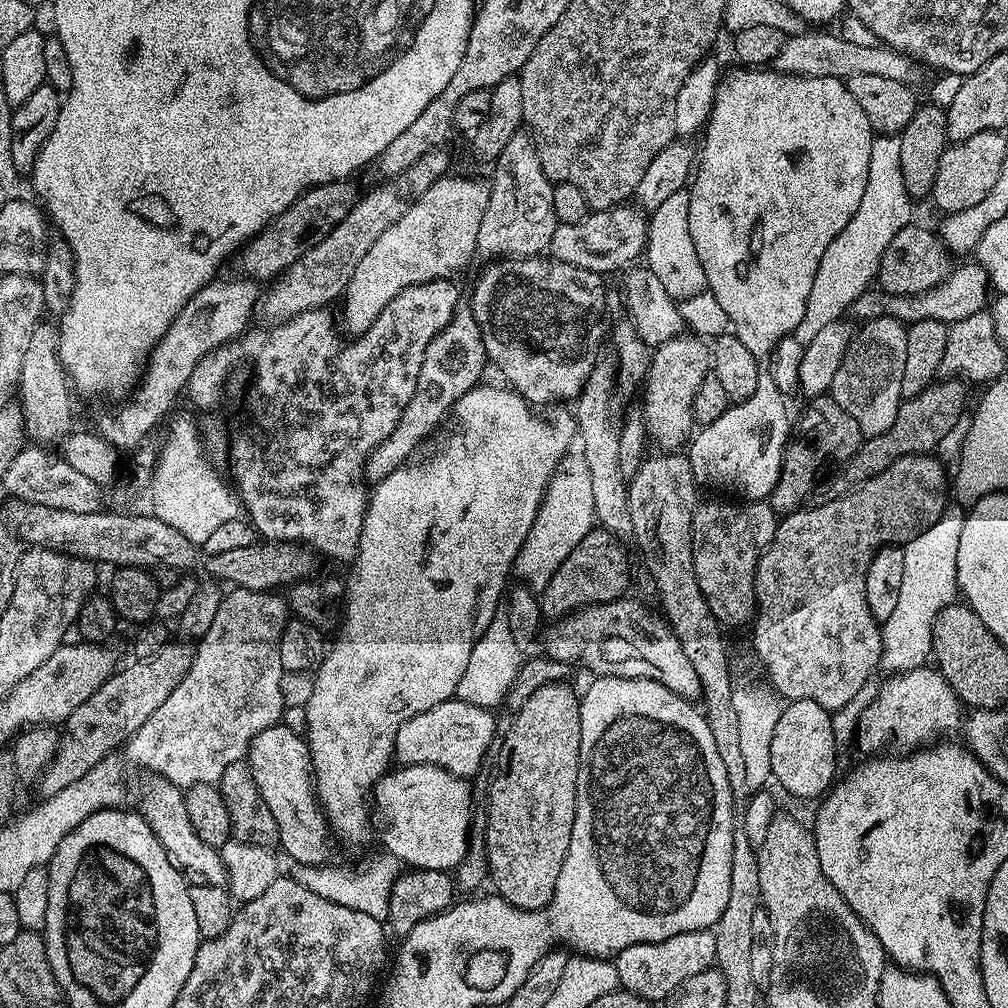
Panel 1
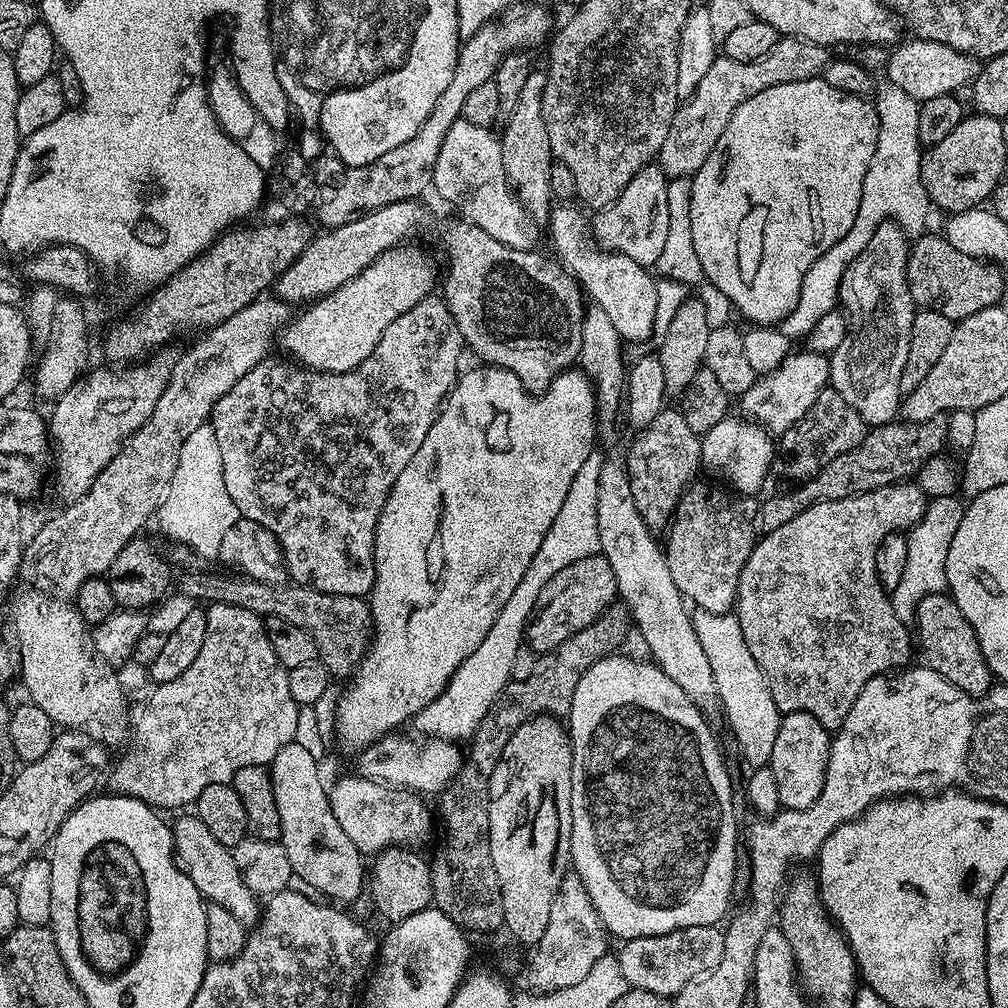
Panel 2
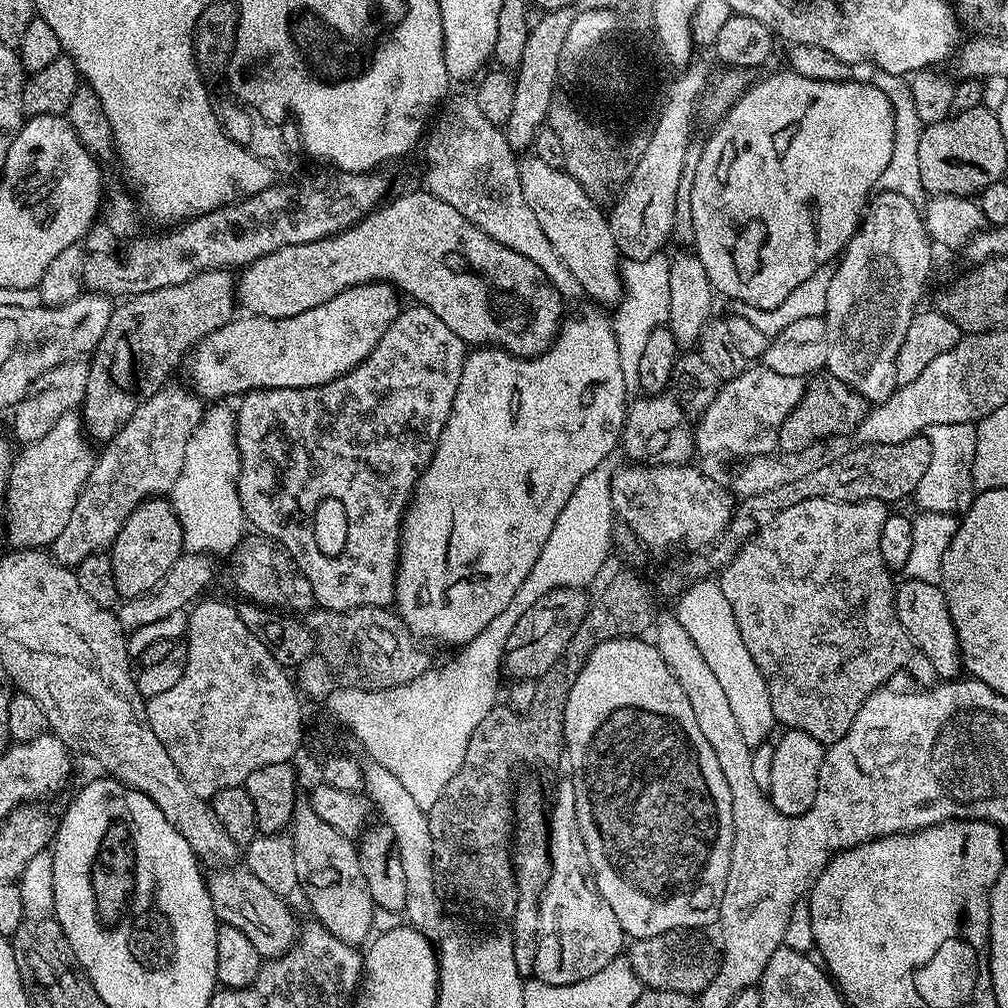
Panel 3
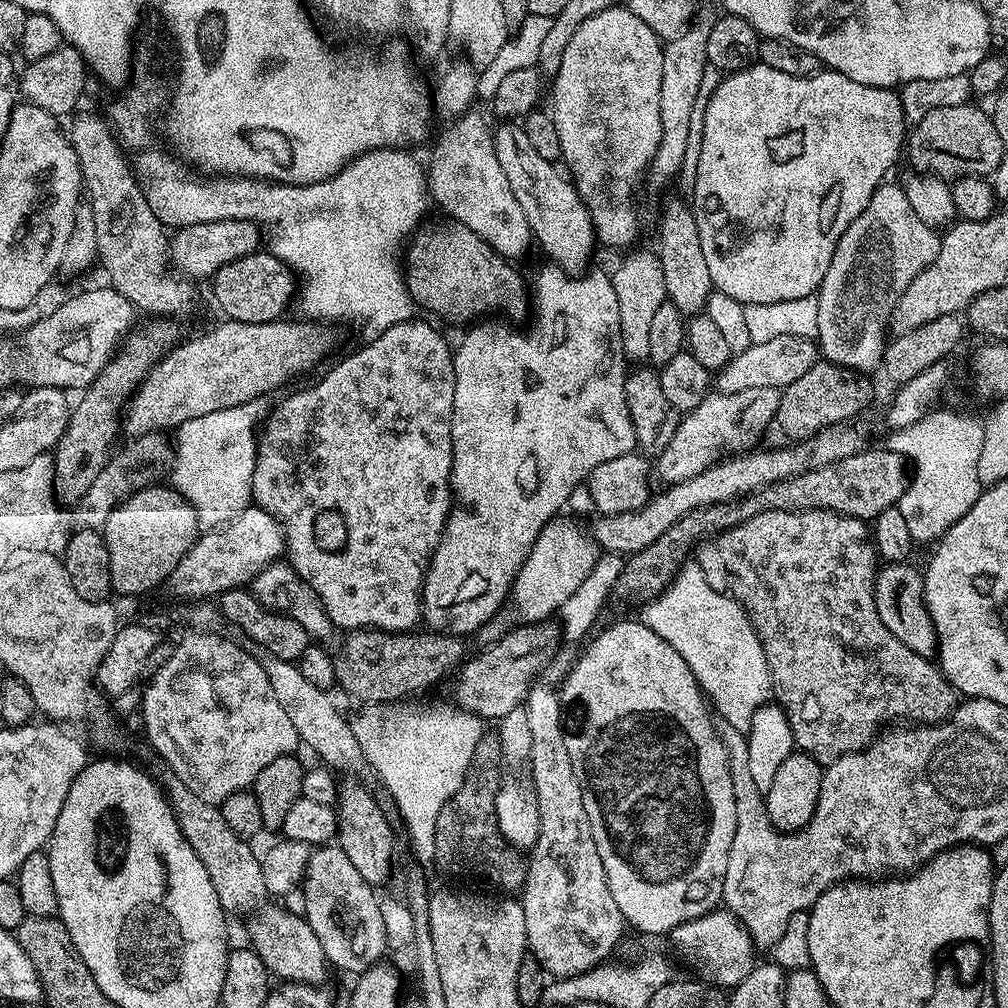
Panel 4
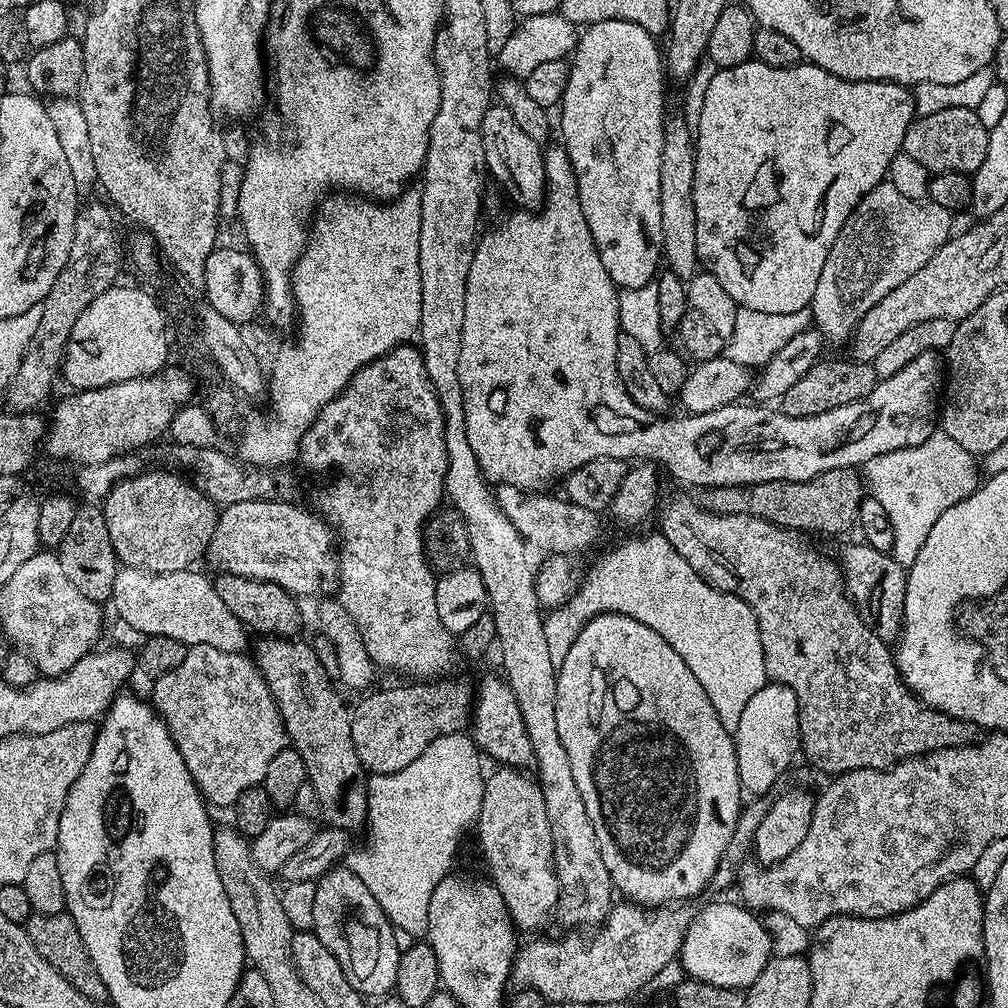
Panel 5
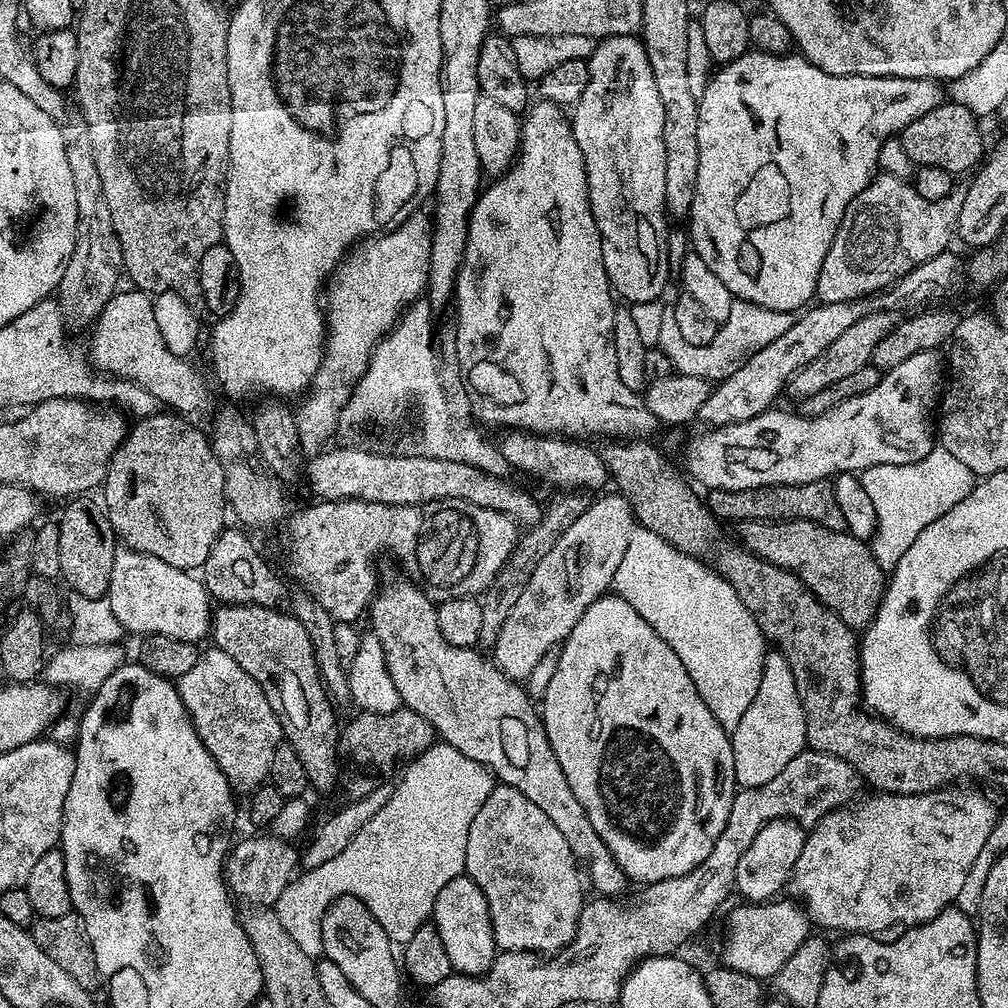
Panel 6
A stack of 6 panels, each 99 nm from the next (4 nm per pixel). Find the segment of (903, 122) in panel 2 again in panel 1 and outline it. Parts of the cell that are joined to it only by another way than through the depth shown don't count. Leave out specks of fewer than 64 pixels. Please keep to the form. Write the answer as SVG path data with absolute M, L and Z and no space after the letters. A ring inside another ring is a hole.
M877 135L870 146L870 170L866 178L866 194L862 194L862 206L858 206L846 230L826 246L826 254L822 254L822 262L818 262L814 286L806 302L806 314L802 314L802 322L798 322L794 333L798 342L808 344L824 327L837 323L849 311L851 303L870 288L877 279L880 259L890 244L890 238L913 223L912 204L913 197L906 190L906 182L902 182L899 135Z

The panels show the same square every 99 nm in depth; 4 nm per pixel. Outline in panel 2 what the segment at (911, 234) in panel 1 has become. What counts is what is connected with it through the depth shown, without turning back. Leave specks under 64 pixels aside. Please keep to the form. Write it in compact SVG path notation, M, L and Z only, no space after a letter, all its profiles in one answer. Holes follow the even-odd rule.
M921 235L917 239L921 240L917 244L915 241L908 250L908 289L917 309L946 314L946 318L959 322L970 318L970 314L978 314L978 310L997 307L1003 301L1000 299L1004 296L1004 276L997 265L954 250L943 235L928 235Z

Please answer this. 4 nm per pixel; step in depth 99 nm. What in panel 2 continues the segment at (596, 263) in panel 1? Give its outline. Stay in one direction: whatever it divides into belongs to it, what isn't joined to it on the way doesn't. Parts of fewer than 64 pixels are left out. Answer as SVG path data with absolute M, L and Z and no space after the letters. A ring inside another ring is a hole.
M658 163L645 166L610 207L599 209L591 217L590 232L596 235L595 243L606 252L617 252L626 254L626 258L634 258L634 262L643 268L655 266L670 230L670 213L666 207L668 181L669 178Z

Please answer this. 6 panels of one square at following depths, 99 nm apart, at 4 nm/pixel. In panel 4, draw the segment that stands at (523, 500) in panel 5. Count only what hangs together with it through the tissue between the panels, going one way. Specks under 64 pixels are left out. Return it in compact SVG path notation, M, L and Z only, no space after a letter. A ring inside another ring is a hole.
M856 426L824 428L811 437L807 446L800 444L788 446L792 448L780 448L770 452L754 450L735 455L733 458L723 459L706 470L702 470L702 474L694 478L665 487L663 489L665 492L660 492L657 496L655 493L647 503L634 512L600 516L597 524L590 529L590 535L608 554L631 554L646 550L650 542L658 542L658 538L662 538L662 534L666 534L666 530L670 530L670 526L674 526L678 518L690 514L690 510L709 508L718 502L739 500L740 497L749 496L751 492L765 488L768 484L785 480L791 476L801 476L803 472L808 472L811 468L837 464L839 460L863 452L866 447L864 436L858 429L852 427Z

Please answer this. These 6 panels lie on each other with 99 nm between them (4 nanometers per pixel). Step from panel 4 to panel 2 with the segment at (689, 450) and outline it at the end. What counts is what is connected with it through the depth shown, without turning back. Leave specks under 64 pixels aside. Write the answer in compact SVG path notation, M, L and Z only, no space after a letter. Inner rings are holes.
M803 350L793 351L778 366L778 370L765 372L746 390L746 394L739 397L739 411L745 417L754 418L761 428L765 428L773 437L783 436L786 430L790 430L818 402L818 394L822 394L829 387L828 378L829 357L823 352Z

